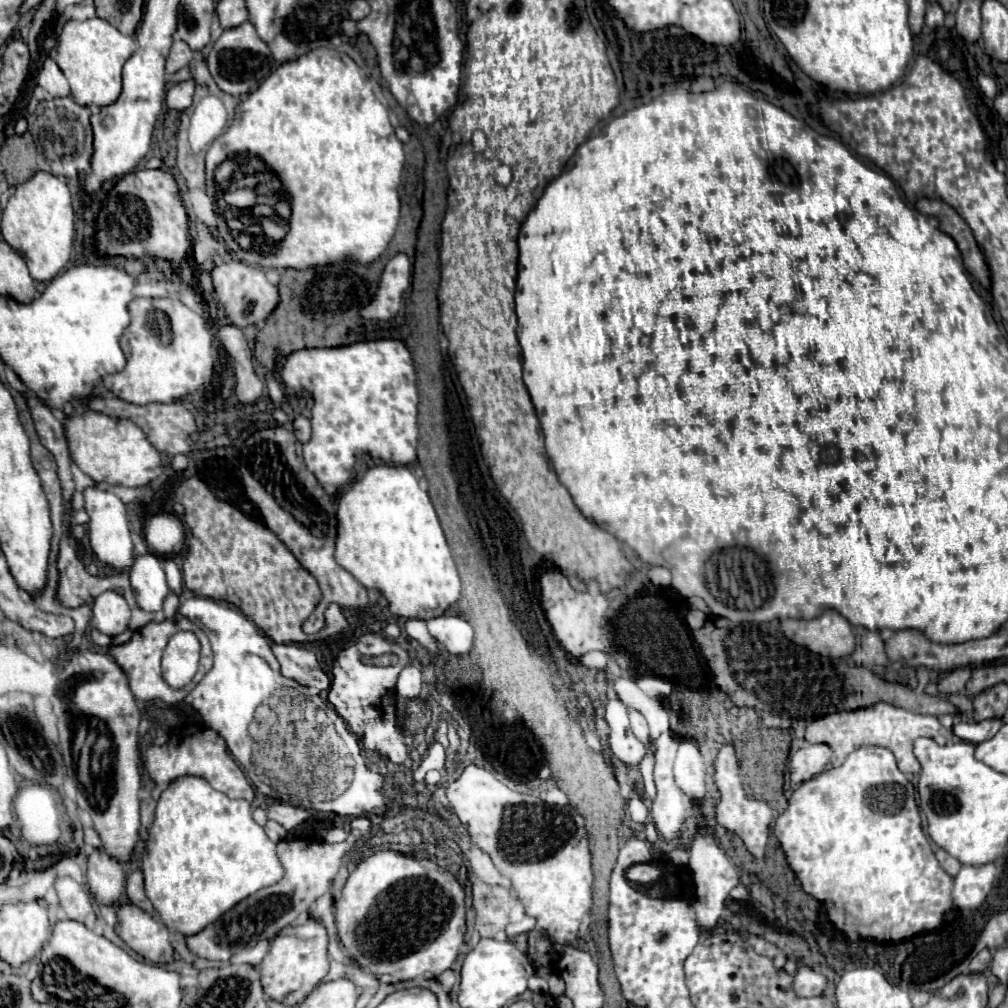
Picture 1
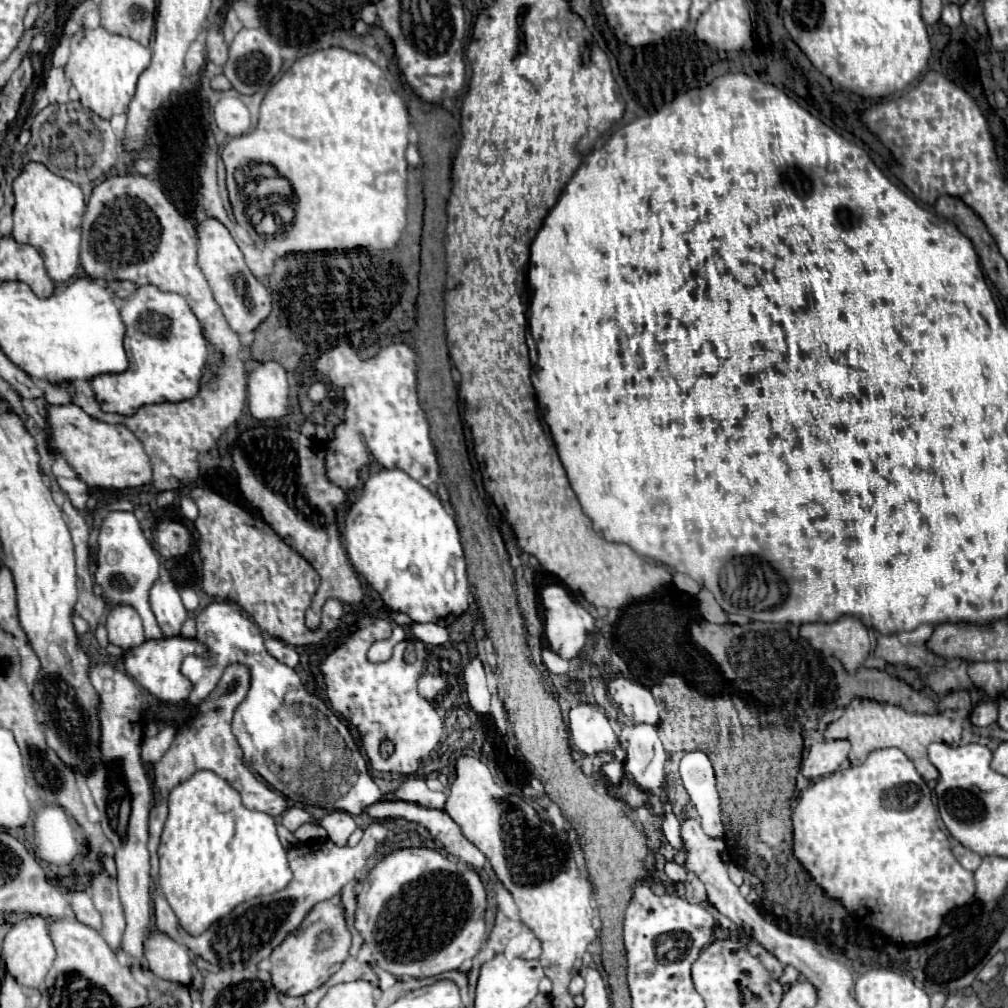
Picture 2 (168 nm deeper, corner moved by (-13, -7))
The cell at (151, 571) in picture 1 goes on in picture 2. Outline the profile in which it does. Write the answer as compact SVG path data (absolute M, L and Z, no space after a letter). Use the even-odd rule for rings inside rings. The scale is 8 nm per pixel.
M159 579L151 589L149 603L151 603L151 611L157 619L163 635L165 637L179 635L181 625L187 619L187 609L181 603L177 585L171 579L169 581Z

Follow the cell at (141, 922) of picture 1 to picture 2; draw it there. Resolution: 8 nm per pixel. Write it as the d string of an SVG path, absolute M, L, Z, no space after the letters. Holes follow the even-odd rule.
M161 931L149 933L145 939L145 959L149 963L149 969L169 981L177 981L183 985L193 983L191 975L191 959L189 959L189 949Z

